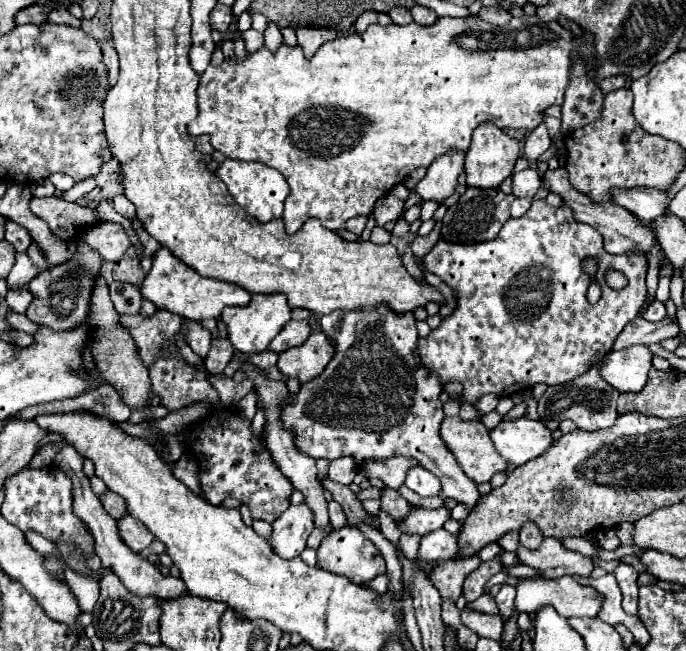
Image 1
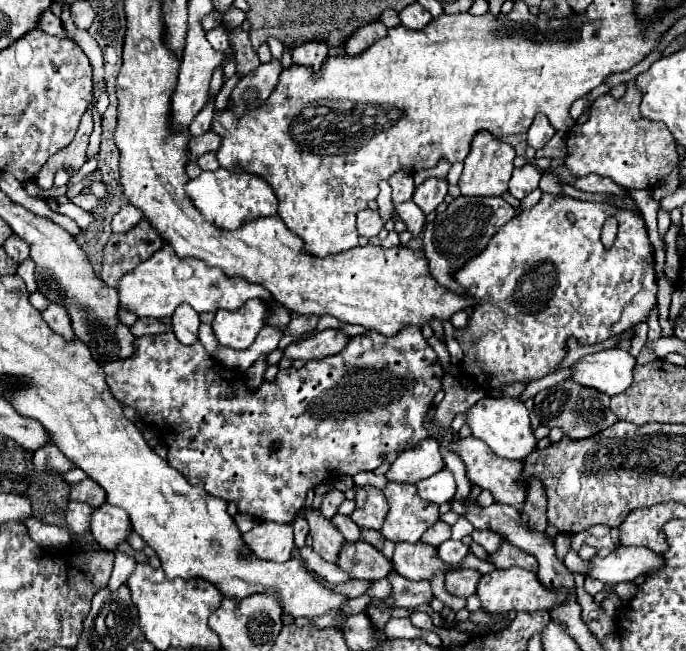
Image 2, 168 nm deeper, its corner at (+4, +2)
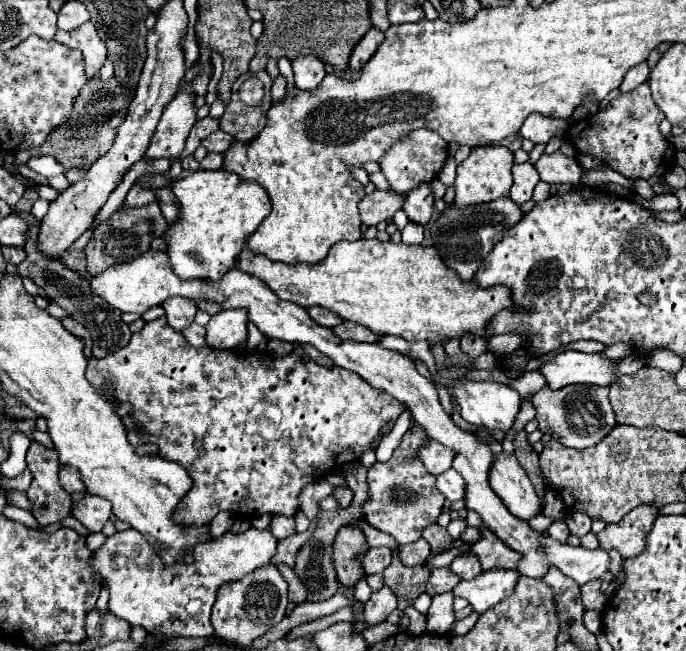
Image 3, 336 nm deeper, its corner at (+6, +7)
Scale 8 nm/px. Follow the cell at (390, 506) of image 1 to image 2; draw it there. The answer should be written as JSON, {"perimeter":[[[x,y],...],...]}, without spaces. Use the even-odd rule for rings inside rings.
{"perimeter":[[[374,486],[356,488],[356,510],[350,514],[350,518],[358,526],[380,530],[386,514],[388,514],[388,502],[380,488]]]}

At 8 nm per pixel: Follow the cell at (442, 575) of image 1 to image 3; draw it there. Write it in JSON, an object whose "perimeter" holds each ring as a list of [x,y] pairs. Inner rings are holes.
{"perimeter":[[[382,587],[380,591],[372,593],[372,597],[364,605],[364,619],[354,623],[354,633],[362,633],[366,625],[378,625],[386,621],[386,617],[396,609],[398,599],[390,591],[390,587]]]}

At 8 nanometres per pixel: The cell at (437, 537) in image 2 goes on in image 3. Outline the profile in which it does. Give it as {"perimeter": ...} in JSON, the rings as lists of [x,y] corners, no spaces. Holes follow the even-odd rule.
{"perimeter":[[[418,539],[416,543],[408,543],[408,545],[400,547],[400,561],[406,567],[424,565],[428,555],[430,555],[430,545],[426,545],[424,539]]]}

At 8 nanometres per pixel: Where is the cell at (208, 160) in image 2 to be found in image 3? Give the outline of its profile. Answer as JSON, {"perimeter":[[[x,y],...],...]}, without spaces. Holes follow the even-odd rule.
{"perimeter":[[[208,153],[204,161],[200,161],[200,169],[222,169],[222,167],[224,167],[224,159],[220,153]]]}

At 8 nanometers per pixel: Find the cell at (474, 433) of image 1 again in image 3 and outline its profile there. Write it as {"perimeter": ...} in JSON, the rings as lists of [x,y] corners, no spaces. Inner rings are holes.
{"perimeter":[[[500,453],[494,457],[490,485],[518,519],[530,521],[542,513],[542,501],[514,455]]]}

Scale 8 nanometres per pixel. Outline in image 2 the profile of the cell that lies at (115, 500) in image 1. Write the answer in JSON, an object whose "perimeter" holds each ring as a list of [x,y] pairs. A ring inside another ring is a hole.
{"perimeter":[[[90,478],[74,484],[70,488],[70,500],[76,500],[76,502],[86,502],[90,504],[92,508],[100,508],[106,498],[104,498],[104,490],[100,490],[100,486],[96,486],[96,482],[92,482]]]}

